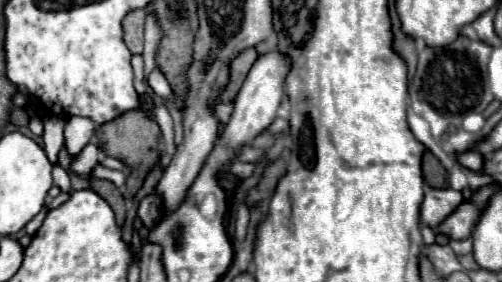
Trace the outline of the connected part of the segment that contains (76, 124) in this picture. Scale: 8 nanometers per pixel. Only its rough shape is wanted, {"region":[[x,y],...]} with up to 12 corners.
{"region":[[71,116],[65,124],[65,150],[79,154],[99,144],[93,120]]}

